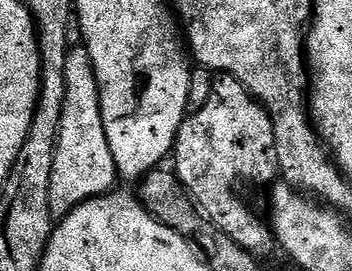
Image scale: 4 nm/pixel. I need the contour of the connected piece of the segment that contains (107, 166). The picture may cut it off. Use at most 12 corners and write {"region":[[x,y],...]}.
{"region":[[86,48],[65,62],[65,110],[49,178],[62,218],[118,176]]}

